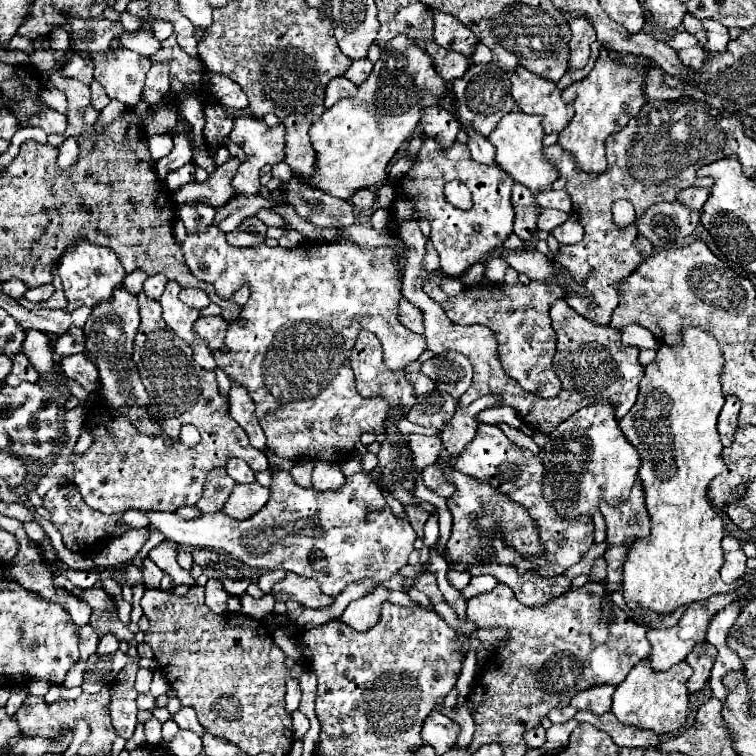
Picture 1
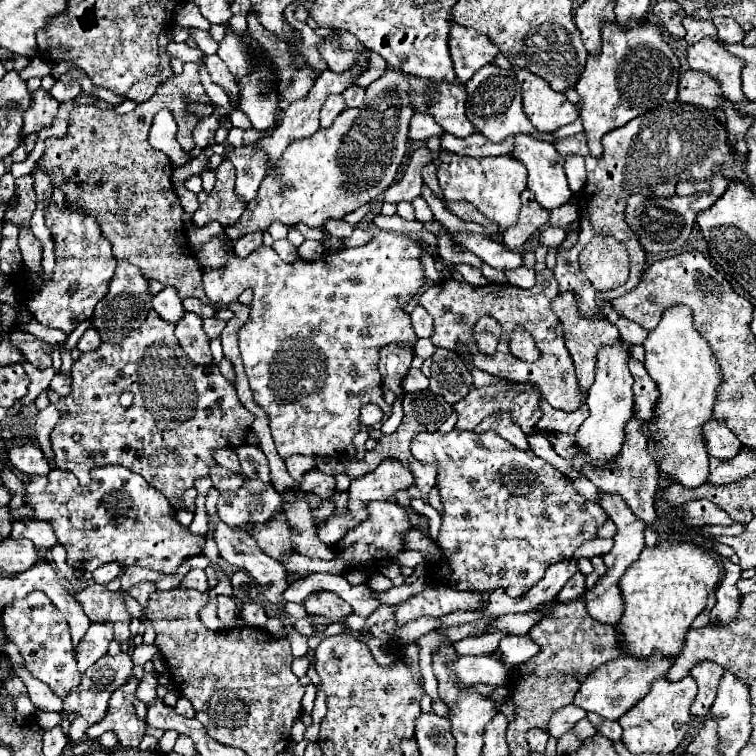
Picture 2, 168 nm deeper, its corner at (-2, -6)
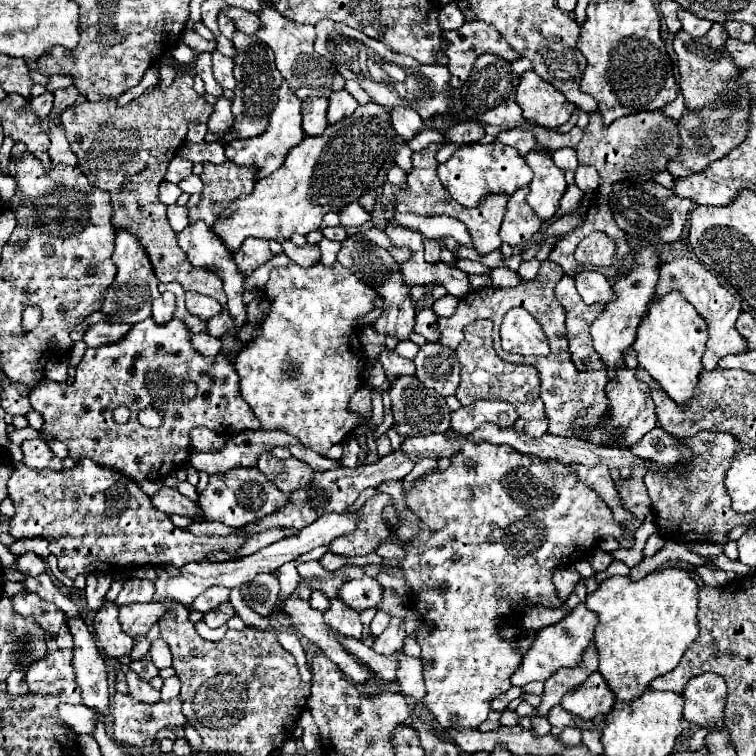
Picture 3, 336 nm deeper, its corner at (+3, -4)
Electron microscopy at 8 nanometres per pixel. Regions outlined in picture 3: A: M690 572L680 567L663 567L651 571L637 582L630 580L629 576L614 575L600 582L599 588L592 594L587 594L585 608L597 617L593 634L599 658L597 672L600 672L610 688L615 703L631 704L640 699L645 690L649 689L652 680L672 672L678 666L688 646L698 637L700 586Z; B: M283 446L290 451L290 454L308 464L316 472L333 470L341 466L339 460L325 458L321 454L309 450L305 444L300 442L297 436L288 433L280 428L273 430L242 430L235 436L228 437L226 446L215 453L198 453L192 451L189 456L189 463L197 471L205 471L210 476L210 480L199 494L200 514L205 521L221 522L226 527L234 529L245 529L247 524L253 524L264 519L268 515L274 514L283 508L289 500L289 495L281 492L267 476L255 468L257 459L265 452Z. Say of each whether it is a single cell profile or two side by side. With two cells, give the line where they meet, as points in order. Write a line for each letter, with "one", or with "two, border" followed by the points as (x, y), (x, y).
A: one
B: two, border (254, 466), (237, 464), (225, 471), (208, 474)

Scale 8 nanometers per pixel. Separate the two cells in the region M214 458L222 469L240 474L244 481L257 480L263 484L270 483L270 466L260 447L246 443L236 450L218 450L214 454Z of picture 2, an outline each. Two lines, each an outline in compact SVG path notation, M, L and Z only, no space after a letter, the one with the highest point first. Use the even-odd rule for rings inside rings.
M246 443L236 448L234 452L249 480L261 481L263 484L270 483L270 466L260 447Z
M218 450L218 452L214 454L214 458L217 462L217 465L221 465L222 469L230 470L230 473L240 474L240 476L243 477L244 481L249 480L248 476L245 475L244 471L242 471L239 458L237 457L237 454L234 452L234 450Z

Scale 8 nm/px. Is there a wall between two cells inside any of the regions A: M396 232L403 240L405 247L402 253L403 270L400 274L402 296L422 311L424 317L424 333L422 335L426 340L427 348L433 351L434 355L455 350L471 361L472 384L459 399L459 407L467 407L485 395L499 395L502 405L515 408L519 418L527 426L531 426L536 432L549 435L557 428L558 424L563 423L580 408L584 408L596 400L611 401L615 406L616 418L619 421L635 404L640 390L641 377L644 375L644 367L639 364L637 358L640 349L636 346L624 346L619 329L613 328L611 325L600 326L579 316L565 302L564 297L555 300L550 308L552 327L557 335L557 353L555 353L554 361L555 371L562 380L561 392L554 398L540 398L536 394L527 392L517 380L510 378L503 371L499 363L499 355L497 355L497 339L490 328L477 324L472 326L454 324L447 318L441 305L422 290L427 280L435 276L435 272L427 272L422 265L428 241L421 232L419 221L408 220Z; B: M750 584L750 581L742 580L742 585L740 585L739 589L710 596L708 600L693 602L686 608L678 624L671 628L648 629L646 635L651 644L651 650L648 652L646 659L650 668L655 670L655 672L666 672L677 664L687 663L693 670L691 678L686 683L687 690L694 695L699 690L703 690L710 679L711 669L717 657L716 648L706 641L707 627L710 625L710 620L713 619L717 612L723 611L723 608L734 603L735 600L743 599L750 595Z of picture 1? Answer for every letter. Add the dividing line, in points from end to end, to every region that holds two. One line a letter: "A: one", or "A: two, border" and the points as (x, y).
A: one
B: two, border (705, 641), (699, 641), (685, 656), (684, 662)

